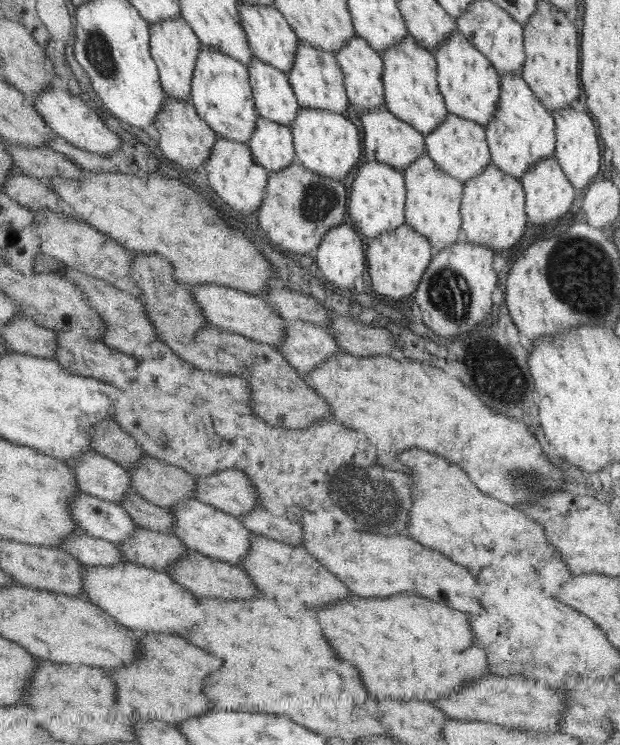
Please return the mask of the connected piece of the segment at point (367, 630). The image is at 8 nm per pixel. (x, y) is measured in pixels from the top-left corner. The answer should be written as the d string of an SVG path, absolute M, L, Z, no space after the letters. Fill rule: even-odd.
M404 592L394 598L360 598L350 596L344 602L318 610L322 632L330 640L338 658L350 660L360 672L368 692L402 700L438 700L460 689L466 681L493 672L489 657L474 640L470 620L464 612L440 606L415 593Z

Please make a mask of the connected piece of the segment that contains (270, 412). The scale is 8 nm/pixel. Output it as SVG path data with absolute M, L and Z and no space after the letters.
M280 351L276 354L268 352L268 362L262 360L262 364L248 364L247 369L251 376L246 380L253 392L251 398L254 412L258 412L258 416L262 416L275 427L298 430L311 426L315 420L333 420L331 406L325 401L325 397L305 381L304 375L291 365Z

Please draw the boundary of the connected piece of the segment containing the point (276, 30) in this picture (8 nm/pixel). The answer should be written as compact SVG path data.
M239 4L238 7L240 15L243 17L243 26L253 56L288 74L292 70L293 64L296 63L296 52L300 38L286 21L285 15L273 5Z

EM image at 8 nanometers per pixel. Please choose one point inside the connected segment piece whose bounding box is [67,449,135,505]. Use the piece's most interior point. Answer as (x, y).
(98, 476)

